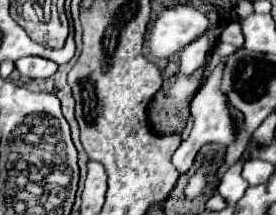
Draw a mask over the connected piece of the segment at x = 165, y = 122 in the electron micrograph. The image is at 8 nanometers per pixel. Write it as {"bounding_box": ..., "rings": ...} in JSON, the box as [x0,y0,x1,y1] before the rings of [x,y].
{"bounding_box":[144,37,202,134],"rings":[[[149,37],[146,43],[144,56],[150,62],[153,62],[161,68],[163,72],[163,88],[155,94],[155,98],[151,100],[149,104],[149,122],[153,126],[153,130],[157,134],[173,134],[173,132],[181,132],[187,124],[187,118],[189,118],[189,104],[197,92],[197,88],[202,85],[201,70],[193,73],[190,76],[185,76],[179,72],[179,55],[182,50],[179,50],[175,56],[171,58],[157,58],[151,54],[149,50]]]}

